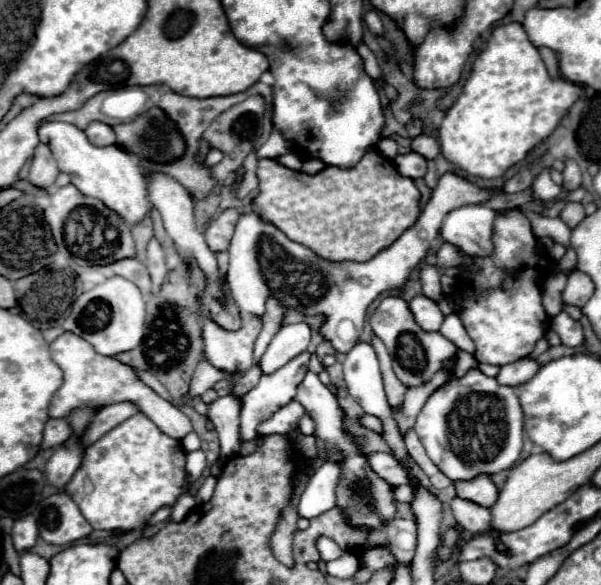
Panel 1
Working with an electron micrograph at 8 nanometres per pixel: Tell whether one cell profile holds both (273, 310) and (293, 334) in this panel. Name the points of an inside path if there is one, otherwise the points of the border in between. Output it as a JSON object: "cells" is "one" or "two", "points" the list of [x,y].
{"cells":"two","points":[[256,364],[269,347],[273,336],[282,326]]}

